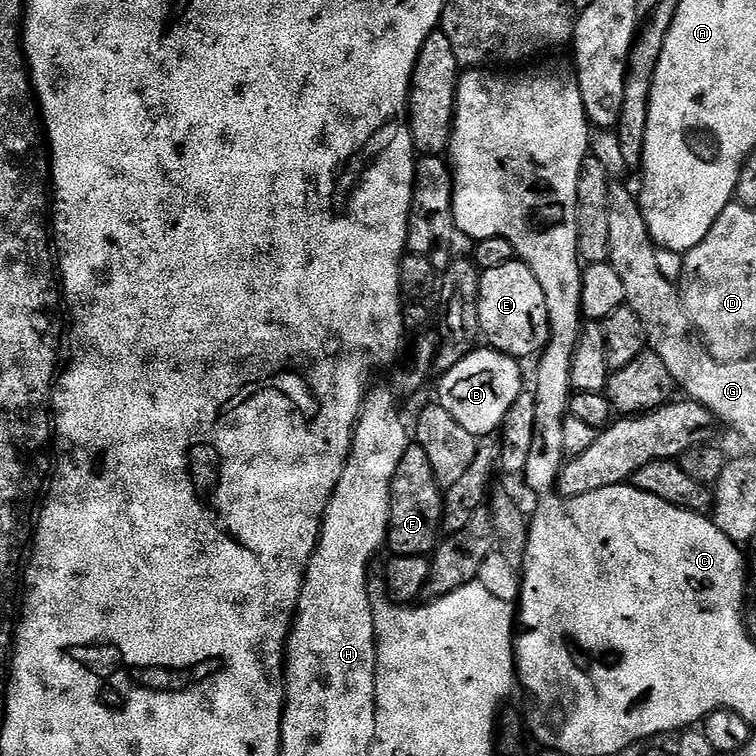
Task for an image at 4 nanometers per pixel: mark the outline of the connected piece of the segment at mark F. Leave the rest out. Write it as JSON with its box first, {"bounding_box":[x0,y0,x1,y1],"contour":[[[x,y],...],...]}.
{"bounding_box":[386,442,444,556],"contour":[[[415,442],[409,443],[402,462],[392,479],[392,505],[388,519],[386,548],[392,556],[428,556],[436,551],[442,539],[444,522],[444,492],[434,478],[426,450]]]}

